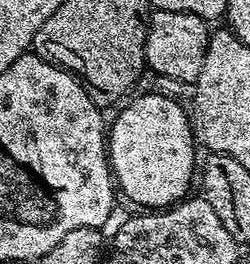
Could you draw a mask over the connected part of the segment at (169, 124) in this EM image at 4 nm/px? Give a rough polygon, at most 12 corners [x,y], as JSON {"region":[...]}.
{"region":[[140,95],[110,123],[129,204],[167,209],[196,171],[189,112]]}

